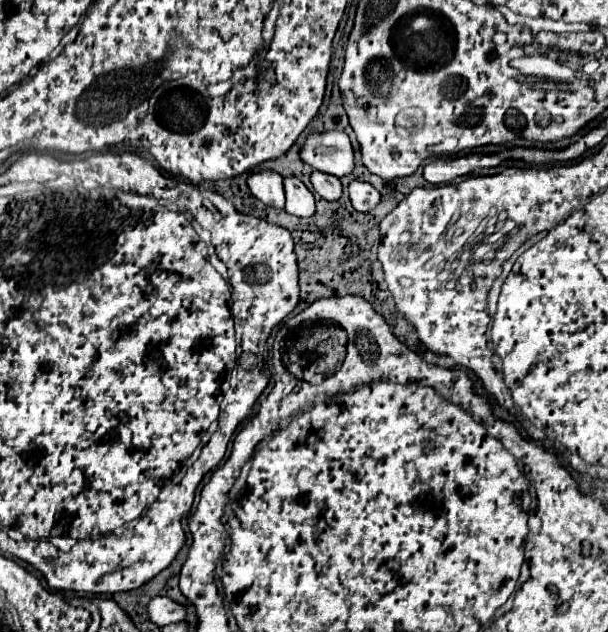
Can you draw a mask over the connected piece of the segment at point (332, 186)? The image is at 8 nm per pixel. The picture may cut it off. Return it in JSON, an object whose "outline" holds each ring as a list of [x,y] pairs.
{"outline":[[[313,171],[311,173],[311,183],[315,187],[315,191],[327,199],[327,201],[339,201],[343,195],[343,185],[341,179],[323,171]]]}

